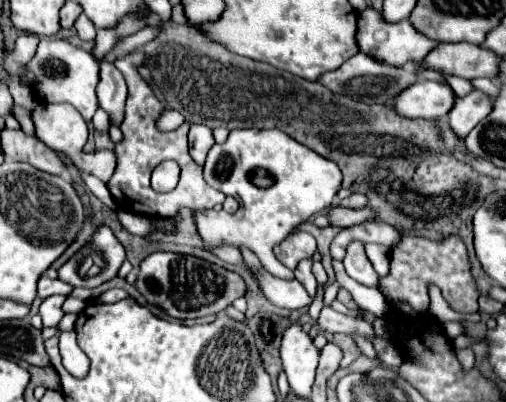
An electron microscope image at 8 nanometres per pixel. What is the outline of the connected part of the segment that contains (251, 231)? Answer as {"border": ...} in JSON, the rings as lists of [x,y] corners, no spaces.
{"border":[[[234,129],[228,139],[222,145],[214,145],[208,153],[208,159],[204,163],[204,179],[210,187],[220,189],[224,195],[238,197],[244,211],[236,211],[229,214],[224,210],[214,209],[206,211],[194,211],[196,231],[202,237],[204,245],[214,249],[220,245],[234,245],[234,247],[248,247],[254,251],[262,263],[262,267],[278,277],[278,279],[294,279],[294,273],[284,267],[272,253],[272,247],[280,243],[288,233],[292,233],[300,223],[308,221],[312,215],[326,211],[332,205],[332,199],[336,197],[340,185],[342,185],[342,173],[334,161],[328,161],[326,157],[316,155],[312,149],[304,147],[302,143],[294,141],[290,135],[284,135],[280,129]]]}

